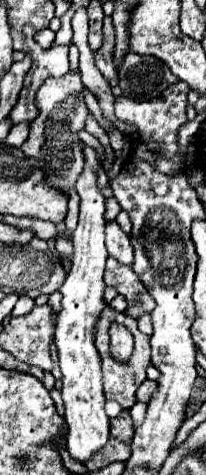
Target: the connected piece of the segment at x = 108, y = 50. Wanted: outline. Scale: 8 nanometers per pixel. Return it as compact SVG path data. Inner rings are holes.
M106 16L106 18L104 18L104 44L102 44L102 48L96 52L94 60L96 60L98 70L102 72L102 76L108 80L108 84L110 84L112 88L118 83L117 71L112 60L114 46L115 40L112 18Z

